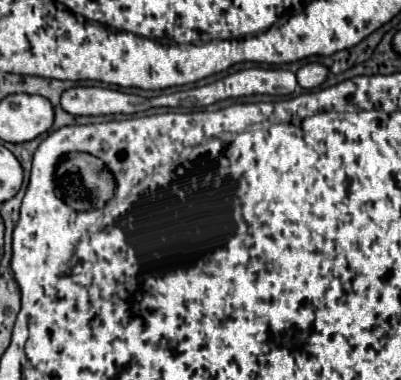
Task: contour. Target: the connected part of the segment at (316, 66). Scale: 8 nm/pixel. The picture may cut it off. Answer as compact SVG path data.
M306 63L296 73L298 85L304 87L304 89L314 89L314 87L322 85L326 75L328 75L328 69L324 65L320 65L320 63Z

